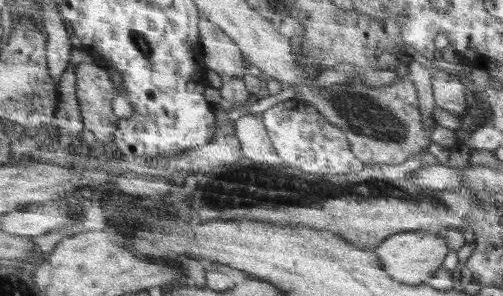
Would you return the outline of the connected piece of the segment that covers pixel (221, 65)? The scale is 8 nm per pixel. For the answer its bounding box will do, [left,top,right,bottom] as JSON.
[201,17,248,78]

